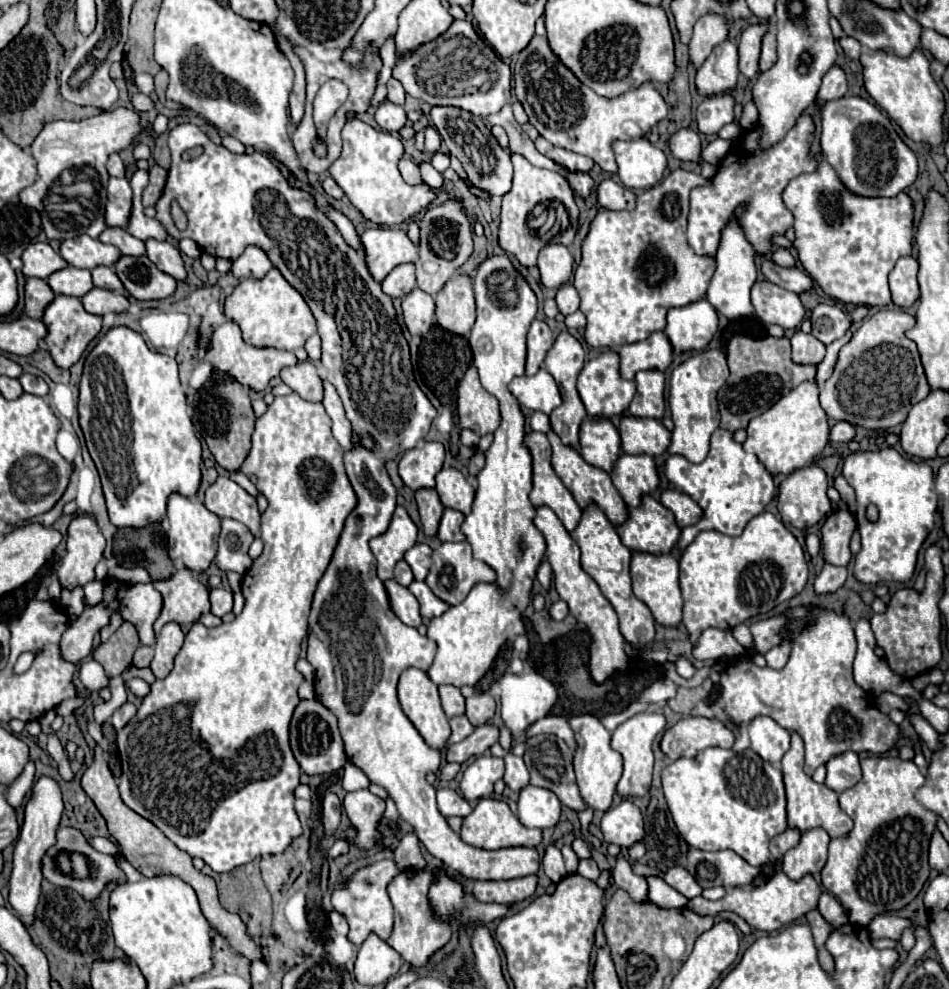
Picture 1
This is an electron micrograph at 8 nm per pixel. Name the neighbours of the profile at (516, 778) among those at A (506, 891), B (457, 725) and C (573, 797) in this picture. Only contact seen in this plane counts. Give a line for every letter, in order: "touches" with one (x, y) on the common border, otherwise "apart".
A: apart
B: apart
C: touches (527, 769)

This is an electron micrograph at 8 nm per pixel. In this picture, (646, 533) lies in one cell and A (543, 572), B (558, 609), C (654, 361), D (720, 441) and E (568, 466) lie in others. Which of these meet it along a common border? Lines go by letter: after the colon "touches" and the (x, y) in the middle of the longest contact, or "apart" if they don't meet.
A: apart
B: apart
C: apart
D: touches (679, 538)
E: touches (626, 519)

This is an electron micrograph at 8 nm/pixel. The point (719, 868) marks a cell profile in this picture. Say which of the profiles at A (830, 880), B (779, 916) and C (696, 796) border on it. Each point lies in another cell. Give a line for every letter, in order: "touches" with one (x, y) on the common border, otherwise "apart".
A: apart
B: touches (737, 886)
C: touches (730, 850)

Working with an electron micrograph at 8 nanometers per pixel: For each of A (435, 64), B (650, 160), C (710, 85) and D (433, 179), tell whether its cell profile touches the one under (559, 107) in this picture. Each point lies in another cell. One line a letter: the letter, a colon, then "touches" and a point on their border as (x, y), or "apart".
A: touches (512, 83)
B: touches (613, 150)
C: apart
D: apart

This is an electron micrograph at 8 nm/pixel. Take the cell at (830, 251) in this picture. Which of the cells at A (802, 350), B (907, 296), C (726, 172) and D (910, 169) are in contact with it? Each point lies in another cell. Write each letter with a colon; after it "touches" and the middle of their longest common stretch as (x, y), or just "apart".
A: apart
B: touches (888, 275)
C: touches (788, 183)
D: touches (848, 187)

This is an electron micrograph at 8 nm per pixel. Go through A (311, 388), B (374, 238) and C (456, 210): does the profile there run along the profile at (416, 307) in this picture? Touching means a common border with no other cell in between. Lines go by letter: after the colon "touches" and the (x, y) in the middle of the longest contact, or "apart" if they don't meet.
A: apart
B: apart
C: touches (424, 291)

